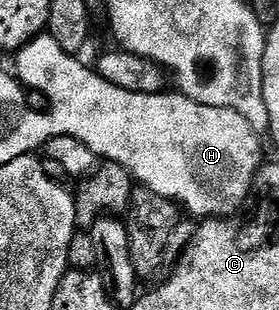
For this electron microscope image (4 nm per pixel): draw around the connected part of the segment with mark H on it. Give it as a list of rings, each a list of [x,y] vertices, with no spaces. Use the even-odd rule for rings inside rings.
[[[37,36],[16,51],[16,77],[22,87],[38,90],[49,101],[53,115],[49,122],[74,143],[81,143],[98,159],[119,166],[134,183],[137,182],[150,194],[157,194],[165,201],[180,205],[196,220],[210,218],[228,219],[249,198],[254,189],[257,171],[263,165],[261,142],[253,126],[229,106],[210,106],[196,102],[180,92],[140,94],[119,88],[103,80],[100,74],[89,70],[80,57],[65,54],[59,44],[48,36]]]

